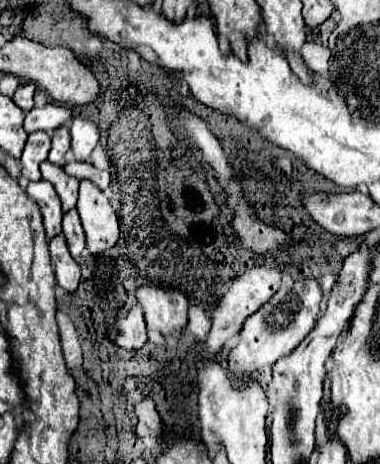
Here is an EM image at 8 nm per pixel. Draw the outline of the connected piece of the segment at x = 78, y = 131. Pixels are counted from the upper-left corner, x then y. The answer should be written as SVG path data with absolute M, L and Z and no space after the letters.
M76 117L72 127L70 127L70 135L72 135L72 151L74 151L74 157L78 161L86 161L92 153L92 149L96 147L98 143L98 127L88 121L88 119L80 119Z

